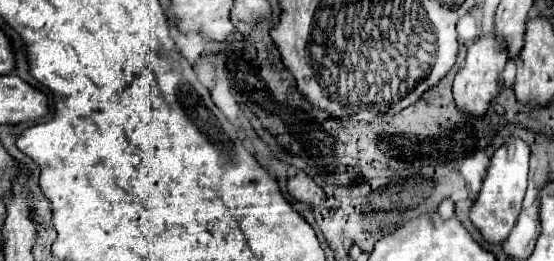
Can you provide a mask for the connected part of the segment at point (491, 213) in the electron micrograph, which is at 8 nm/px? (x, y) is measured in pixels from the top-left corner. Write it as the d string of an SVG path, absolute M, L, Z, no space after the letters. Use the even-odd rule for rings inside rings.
M511 140L493 154L477 202L473 204L469 214L473 226L481 232L485 242L501 244L507 240L515 220L521 214L521 202L527 188L527 170L529 170L529 146L523 140Z

